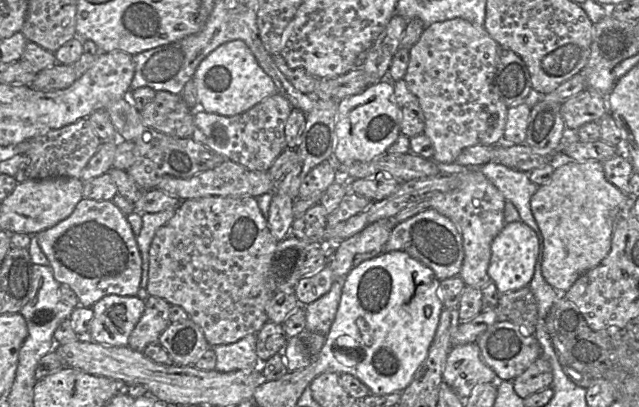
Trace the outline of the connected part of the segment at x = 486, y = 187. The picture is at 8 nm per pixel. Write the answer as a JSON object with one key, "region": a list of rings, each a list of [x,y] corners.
{"region":[[[480,170],[460,172],[459,178],[460,184],[454,190],[434,193],[427,200],[430,208],[448,217],[462,236],[464,258],[459,276],[465,285],[482,289],[491,281],[488,275],[491,243],[506,224],[504,221],[506,199]]]}

